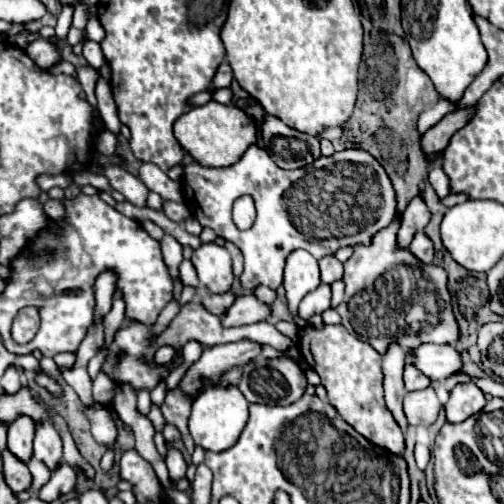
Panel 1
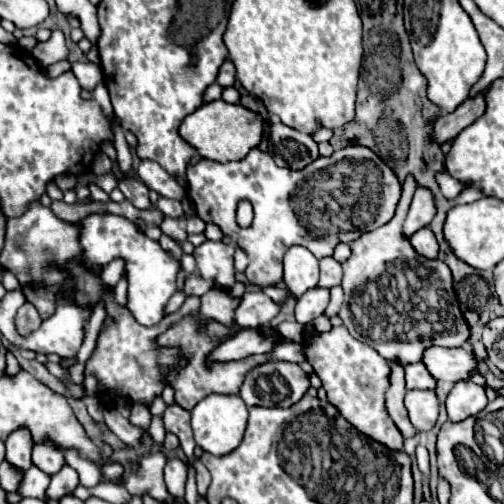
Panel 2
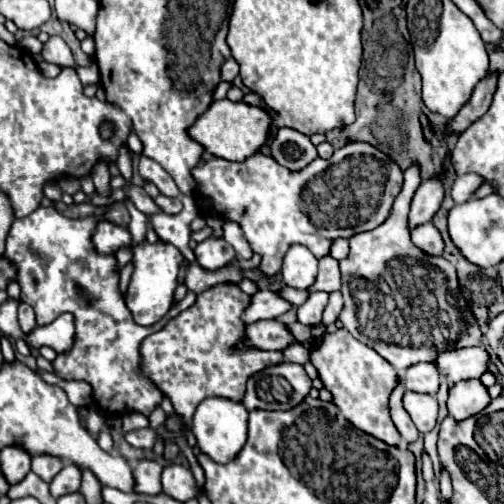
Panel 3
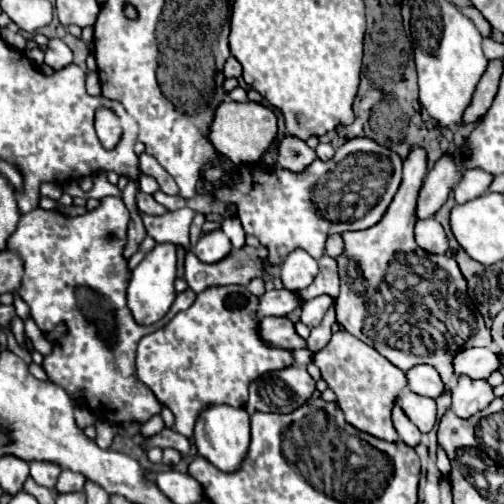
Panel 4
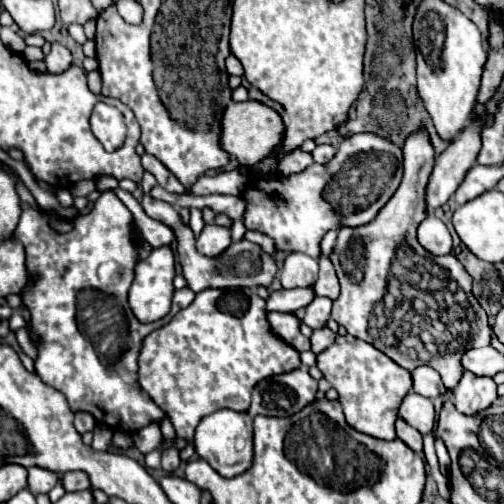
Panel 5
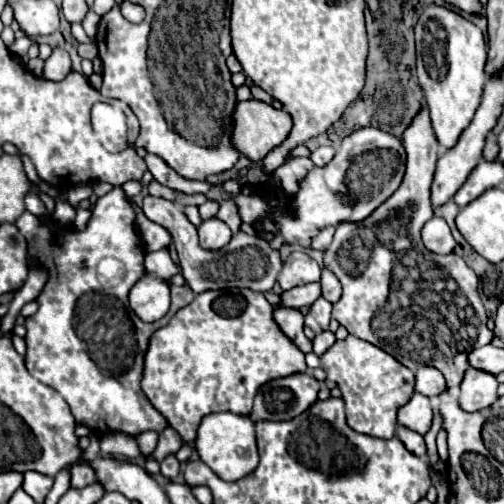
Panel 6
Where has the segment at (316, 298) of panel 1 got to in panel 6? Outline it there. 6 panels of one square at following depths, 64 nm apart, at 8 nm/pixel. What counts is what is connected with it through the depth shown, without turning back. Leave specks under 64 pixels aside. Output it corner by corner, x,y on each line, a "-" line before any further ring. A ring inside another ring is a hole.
320,298
310,306
310,312
306,314
306,326
312,328
316,334
328,330
328,324
332,320
332,304
328,300

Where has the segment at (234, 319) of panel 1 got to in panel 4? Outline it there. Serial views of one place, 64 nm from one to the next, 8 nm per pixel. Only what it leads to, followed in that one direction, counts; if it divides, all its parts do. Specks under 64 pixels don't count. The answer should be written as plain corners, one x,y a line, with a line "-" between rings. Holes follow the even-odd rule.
286,288
282,290
270,290
260,298
258,316
286,316
294,308
300,306
300,296
296,292
290,292

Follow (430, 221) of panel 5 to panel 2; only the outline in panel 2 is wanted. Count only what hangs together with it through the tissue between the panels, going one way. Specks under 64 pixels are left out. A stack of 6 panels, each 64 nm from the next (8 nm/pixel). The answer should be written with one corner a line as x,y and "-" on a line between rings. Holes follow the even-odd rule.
428,226
420,228
418,232
414,232
414,234
410,236
410,242
412,242
412,246
416,248
416,252
420,252
424,258
436,258
438,252
440,252
438,240
436,240
434,232
432,232

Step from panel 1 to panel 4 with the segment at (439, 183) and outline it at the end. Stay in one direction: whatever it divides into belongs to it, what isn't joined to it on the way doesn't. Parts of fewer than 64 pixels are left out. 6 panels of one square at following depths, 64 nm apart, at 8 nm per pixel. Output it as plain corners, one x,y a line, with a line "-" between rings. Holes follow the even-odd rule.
468,168
454,188
454,196
458,204
464,204
468,200
474,200
488,192
488,186
492,184
494,176
490,172
484,172
482,168

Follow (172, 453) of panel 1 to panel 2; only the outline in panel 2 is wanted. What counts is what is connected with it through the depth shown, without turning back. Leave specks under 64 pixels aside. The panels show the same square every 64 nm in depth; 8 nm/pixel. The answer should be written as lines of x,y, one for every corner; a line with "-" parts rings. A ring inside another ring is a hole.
170,458
164,468
164,482
166,482
170,496
184,498
186,478
188,478
188,466
178,458

